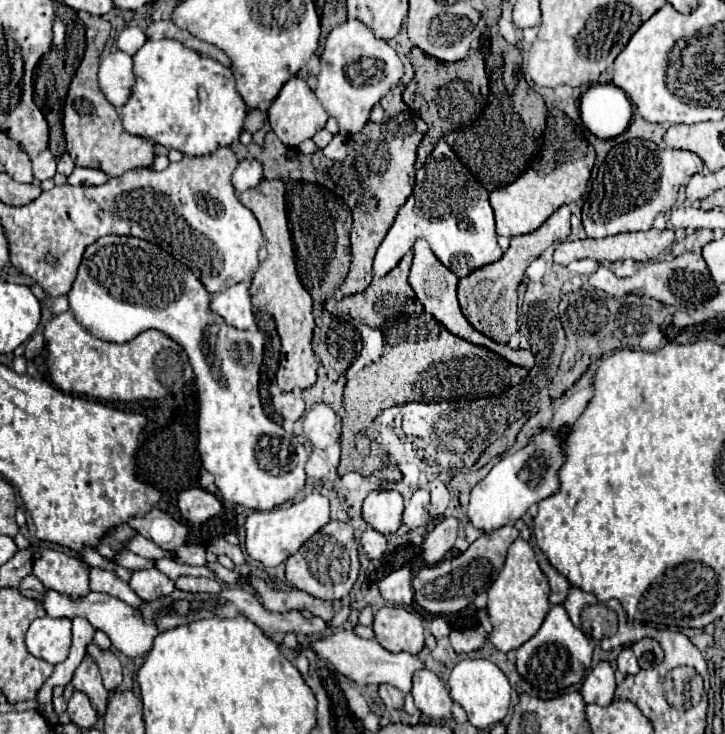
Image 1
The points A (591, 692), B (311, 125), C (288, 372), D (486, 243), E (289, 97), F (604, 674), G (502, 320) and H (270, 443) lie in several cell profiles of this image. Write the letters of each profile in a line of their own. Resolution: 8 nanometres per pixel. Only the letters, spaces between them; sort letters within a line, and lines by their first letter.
A F
B E
C
D
G
H

